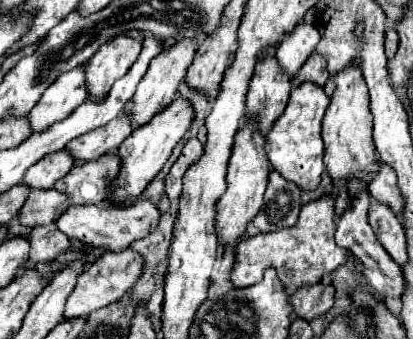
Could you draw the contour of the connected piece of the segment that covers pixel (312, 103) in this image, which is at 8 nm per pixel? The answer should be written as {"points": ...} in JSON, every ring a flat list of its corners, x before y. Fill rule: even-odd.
{"points":[[305,81,303,85,295,87,291,91,289,103,285,111,279,115,279,119,273,123,271,131,267,133,267,155,275,171,281,173,283,179,299,185,299,189,317,189,321,181,321,173,325,171,323,165,323,139,321,139,321,121,325,115,325,109,329,107,329,97,325,95,323,87,311,85,311,81]]}

